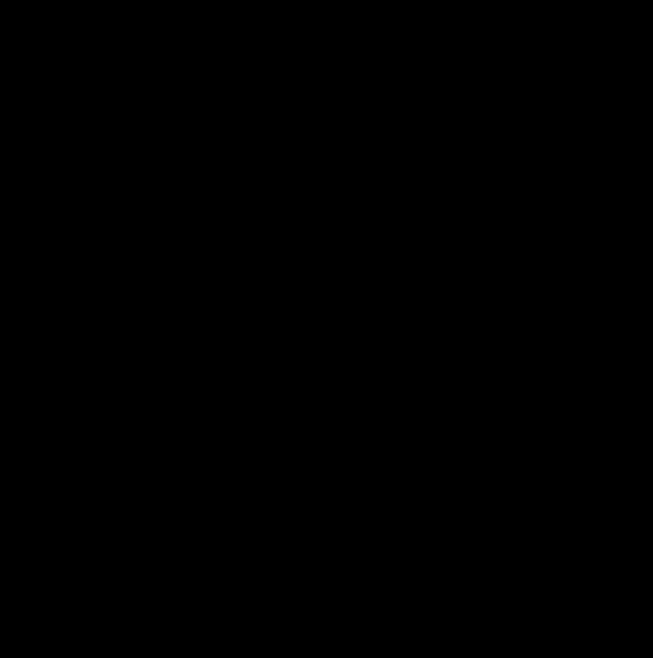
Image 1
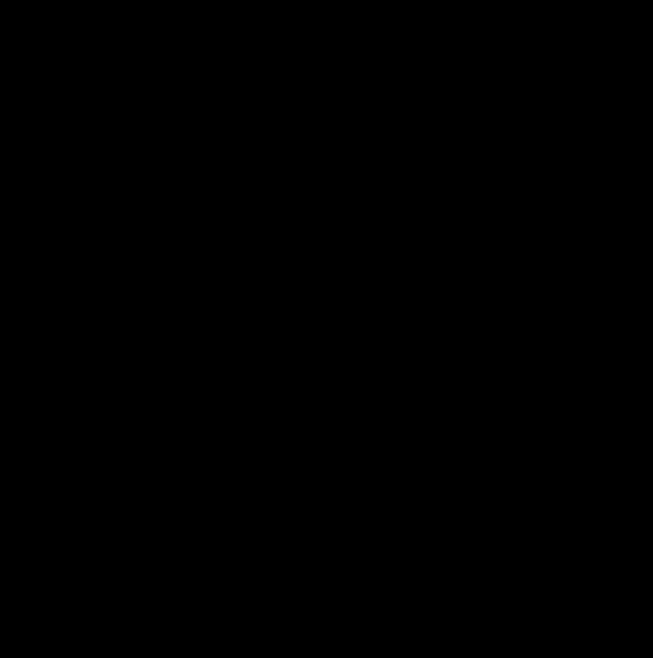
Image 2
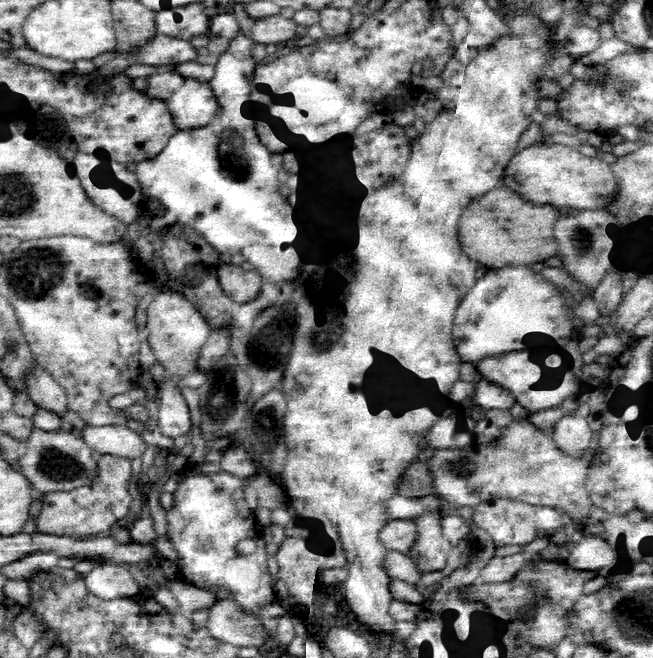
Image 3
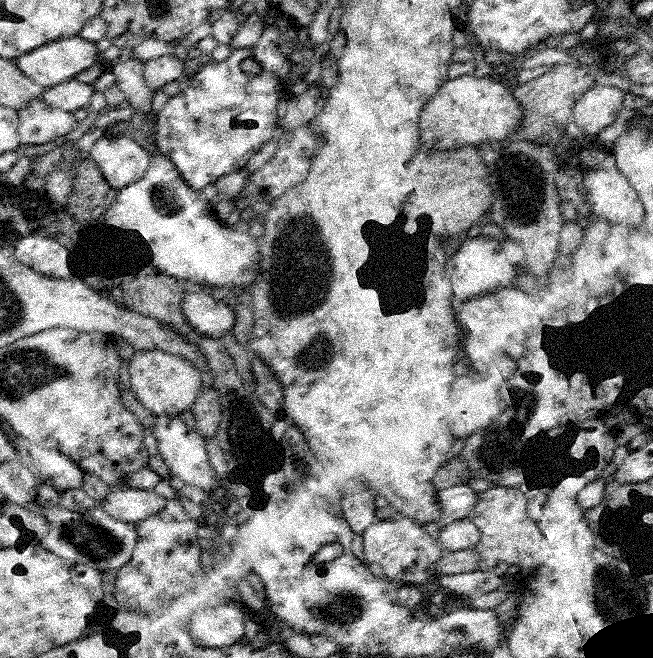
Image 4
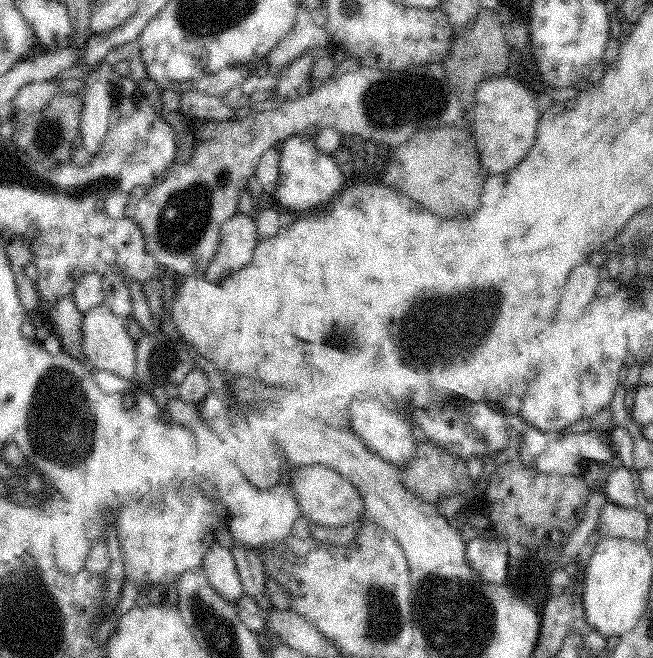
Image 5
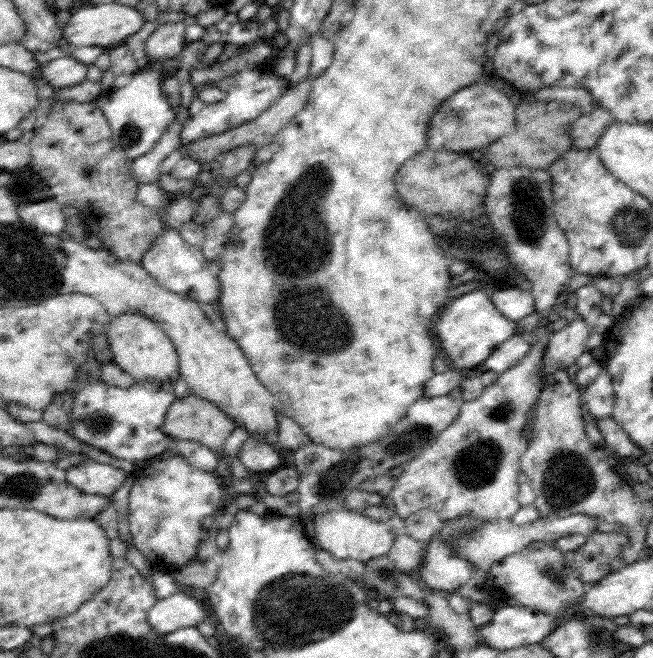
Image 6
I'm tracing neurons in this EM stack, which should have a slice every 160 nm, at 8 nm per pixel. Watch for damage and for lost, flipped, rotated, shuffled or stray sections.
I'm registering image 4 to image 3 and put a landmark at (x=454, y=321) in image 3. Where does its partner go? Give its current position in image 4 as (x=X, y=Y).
(x=441, y=319)

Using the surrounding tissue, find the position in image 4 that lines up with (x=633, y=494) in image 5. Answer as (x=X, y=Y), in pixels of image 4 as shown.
(x=50, y=93)

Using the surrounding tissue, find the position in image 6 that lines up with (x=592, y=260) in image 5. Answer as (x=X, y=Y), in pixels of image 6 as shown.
(x=326, y=77)

